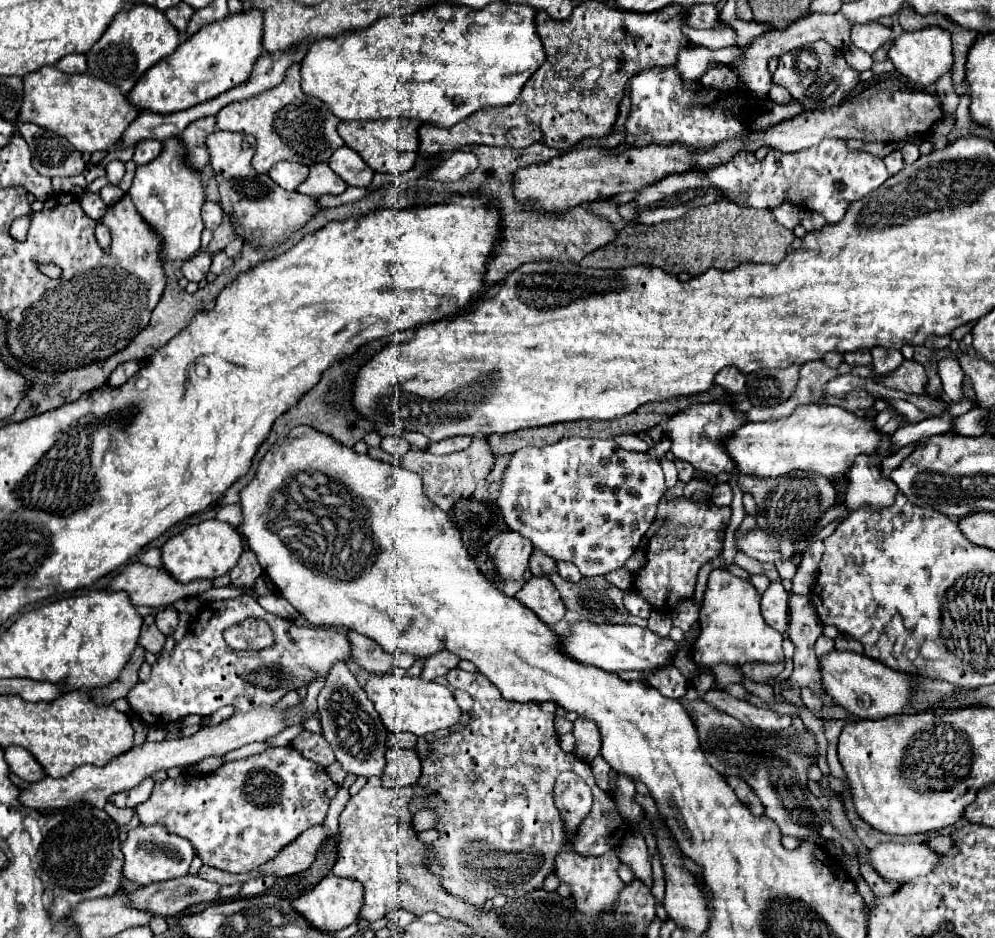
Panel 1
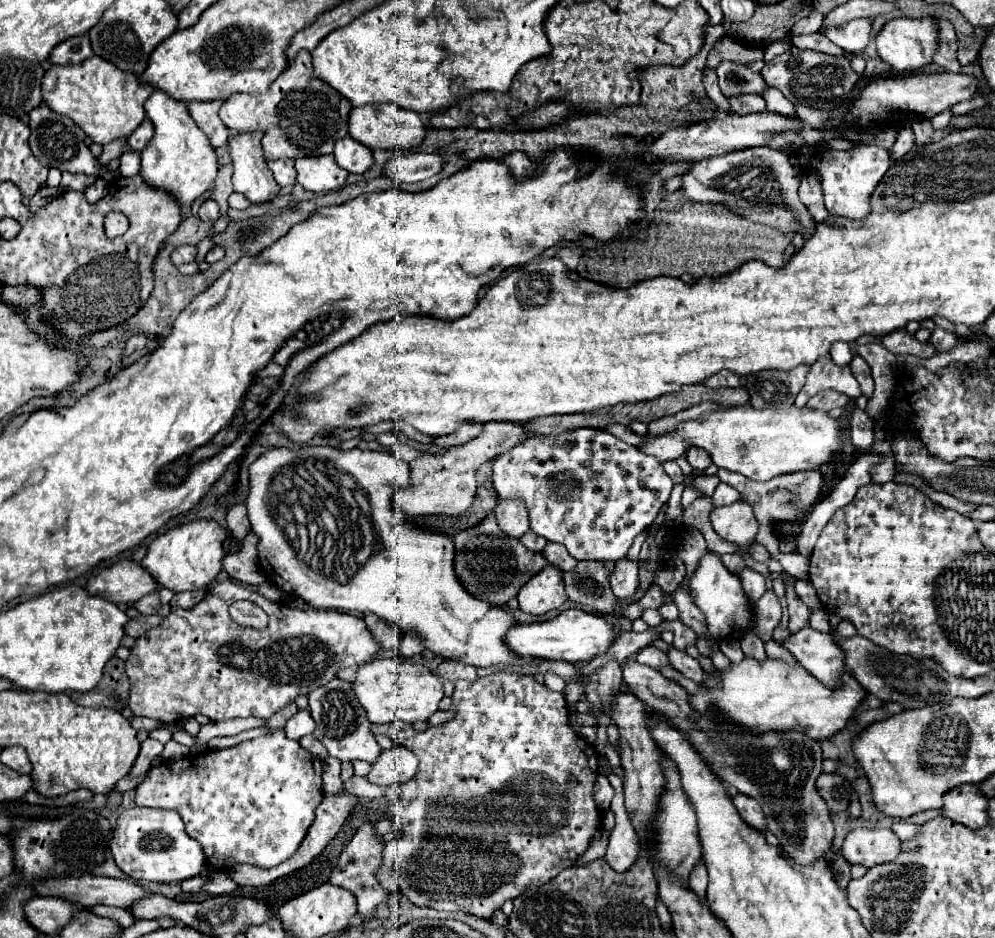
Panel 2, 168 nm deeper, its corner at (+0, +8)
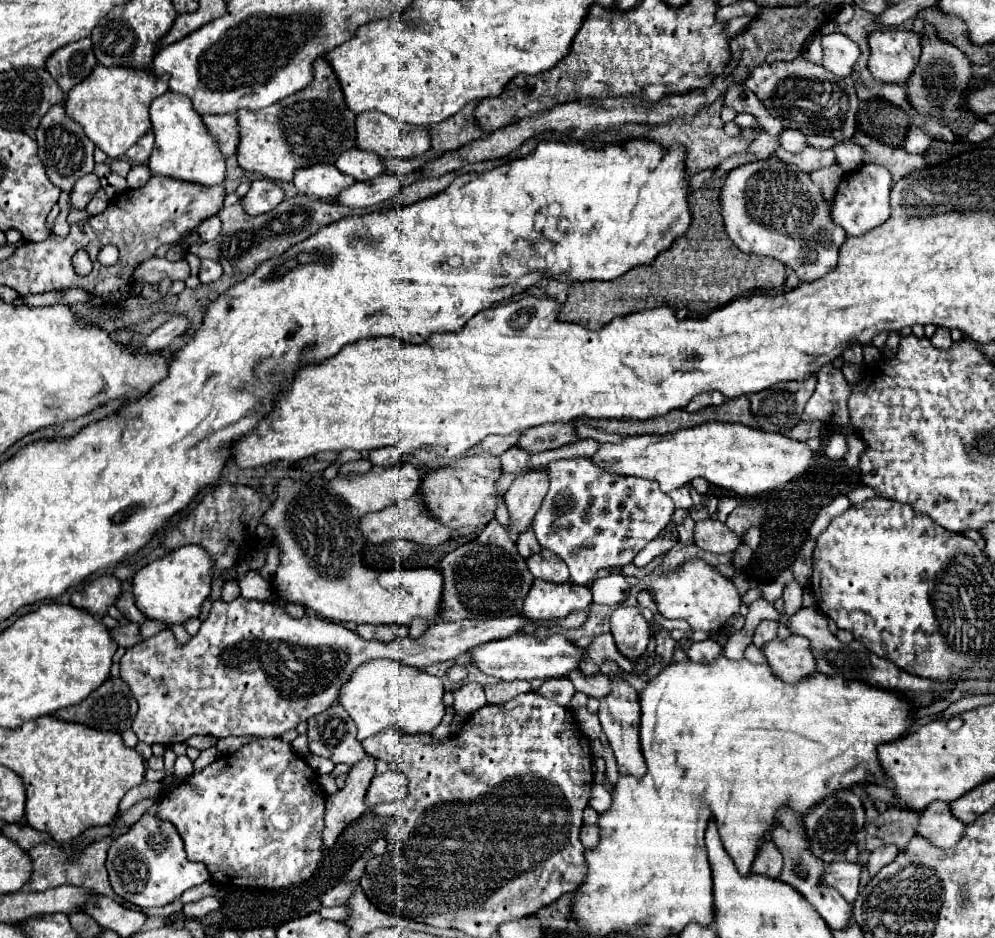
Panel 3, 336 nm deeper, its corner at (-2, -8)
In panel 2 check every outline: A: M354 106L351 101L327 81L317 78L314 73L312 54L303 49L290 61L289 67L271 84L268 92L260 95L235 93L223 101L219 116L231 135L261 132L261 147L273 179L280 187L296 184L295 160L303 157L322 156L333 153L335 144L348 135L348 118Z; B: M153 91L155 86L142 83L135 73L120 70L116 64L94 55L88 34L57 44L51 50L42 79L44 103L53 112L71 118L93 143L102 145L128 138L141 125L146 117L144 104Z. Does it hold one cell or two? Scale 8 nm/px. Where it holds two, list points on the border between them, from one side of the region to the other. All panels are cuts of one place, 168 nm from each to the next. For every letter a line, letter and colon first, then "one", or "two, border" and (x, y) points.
A: two, border (294, 160), (292, 158), (279, 158), (267, 161)
B: two, border (94, 55), (76, 64), (50, 64), (47, 66)

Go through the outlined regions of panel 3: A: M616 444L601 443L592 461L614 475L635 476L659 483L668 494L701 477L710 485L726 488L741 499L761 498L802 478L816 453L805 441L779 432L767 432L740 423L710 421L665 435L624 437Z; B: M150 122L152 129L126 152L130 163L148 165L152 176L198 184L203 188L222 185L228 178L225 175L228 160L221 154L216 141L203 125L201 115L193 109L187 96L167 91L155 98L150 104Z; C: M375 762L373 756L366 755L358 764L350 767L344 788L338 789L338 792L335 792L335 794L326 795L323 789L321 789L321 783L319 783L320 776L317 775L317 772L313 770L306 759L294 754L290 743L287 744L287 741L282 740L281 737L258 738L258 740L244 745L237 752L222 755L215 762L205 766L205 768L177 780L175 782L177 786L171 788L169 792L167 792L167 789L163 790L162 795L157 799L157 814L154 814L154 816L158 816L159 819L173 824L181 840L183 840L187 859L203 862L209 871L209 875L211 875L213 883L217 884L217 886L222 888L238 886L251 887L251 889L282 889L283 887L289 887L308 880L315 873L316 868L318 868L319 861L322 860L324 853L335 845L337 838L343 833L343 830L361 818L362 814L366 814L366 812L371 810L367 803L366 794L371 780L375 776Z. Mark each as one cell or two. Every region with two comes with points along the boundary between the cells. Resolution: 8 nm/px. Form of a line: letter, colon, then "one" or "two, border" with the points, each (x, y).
A: one
B: two, border (152, 130), (154, 148), (147, 160), (148, 164)
C: two, border (326, 795), (321, 833), (321, 849), (324, 852)

